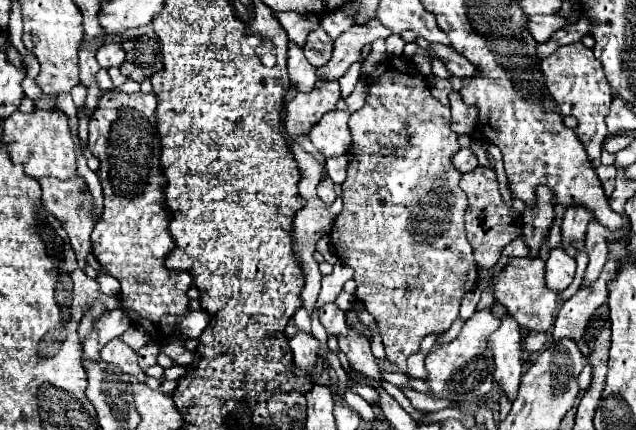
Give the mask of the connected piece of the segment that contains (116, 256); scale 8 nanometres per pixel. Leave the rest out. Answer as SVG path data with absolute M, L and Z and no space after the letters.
M117 89L105 91L99 97L97 109L89 119L89 151L101 161L99 181L103 185L105 207L95 231L91 233L93 255L105 271L121 281L121 307L129 315L133 325L143 327L155 343L171 339L171 321L179 321L191 313L187 291L193 283L193 277L187 271L173 271L165 267L167 255L175 249L175 239L169 233L171 211L165 205L165 187L167 179L161 167L161 137L157 131L157 97L153 93L121 93Z

